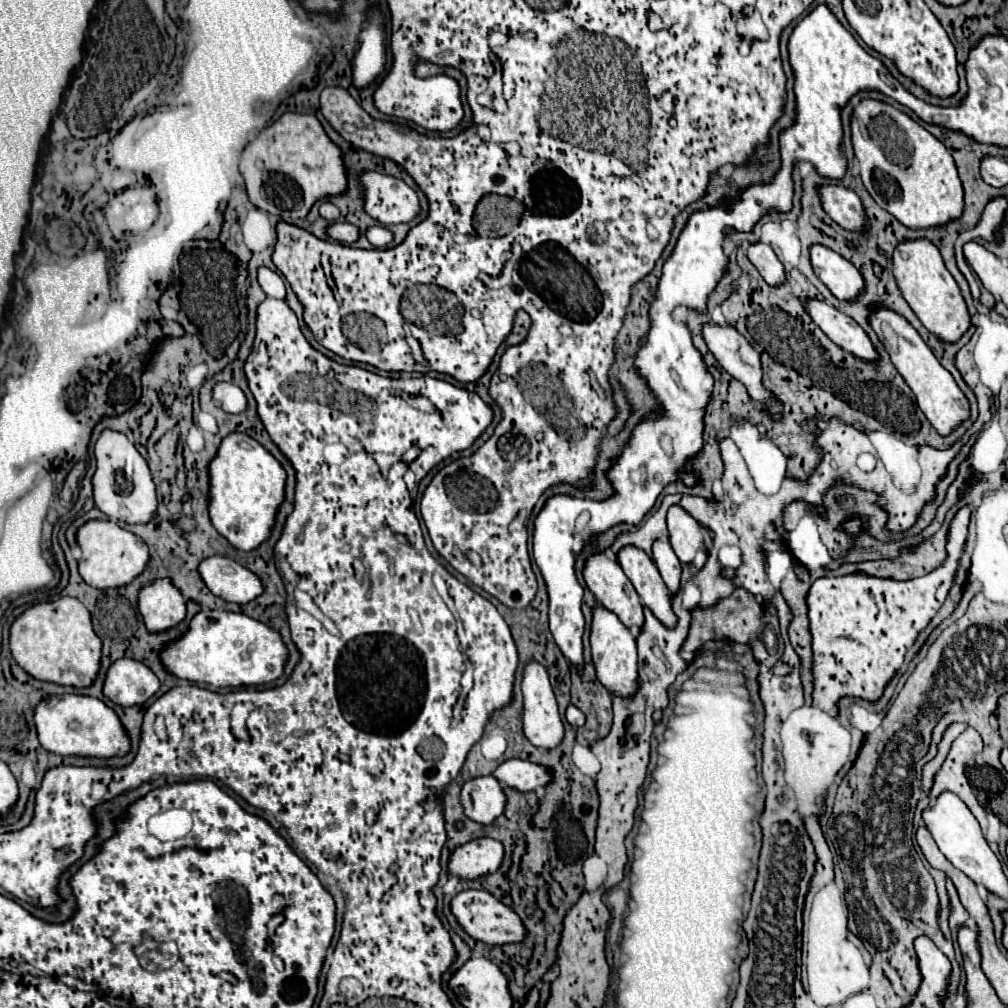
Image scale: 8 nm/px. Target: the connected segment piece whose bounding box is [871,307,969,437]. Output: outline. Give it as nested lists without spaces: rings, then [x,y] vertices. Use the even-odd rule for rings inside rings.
[[[881,307],[871,315],[871,327],[879,335],[881,343],[885,345],[887,353],[891,355],[891,361],[899,369],[899,373],[905,377],[907,385],[917,397],[919,409],[925,413],[929,423],[935,427],[939,435],[953,433],[965,419],[969,419],[969,401],[965,393],[959,389],[951,373],[939,363],[939,359],[931,353],[927,343],[921,339],[921,335],[909,325],[905,317],[899,317],[899,313]]]

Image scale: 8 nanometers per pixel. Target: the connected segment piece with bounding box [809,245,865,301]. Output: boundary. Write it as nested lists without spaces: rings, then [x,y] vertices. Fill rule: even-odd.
[[[813,245],[811,249],[811,265],[817,273],[817,277],[829,287],[829,291],[839,301],[855,301],[859,293],[865,291],[865,281],[859,269],[847,259],[843,259],[839,253],[823,247]]]

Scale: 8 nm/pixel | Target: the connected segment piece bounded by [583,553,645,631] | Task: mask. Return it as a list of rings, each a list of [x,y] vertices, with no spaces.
[[[597,553],[587,561],[583,577],[597,601],[615,613],[627,629],[643,629],[643,603],[617,561]]]

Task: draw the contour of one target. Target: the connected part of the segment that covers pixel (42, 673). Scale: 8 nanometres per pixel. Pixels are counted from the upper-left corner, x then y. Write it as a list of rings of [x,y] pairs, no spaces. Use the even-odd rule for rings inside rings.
[[[61,597],[57,601],[49,603],[37,603],[31,609],[27,609],[13,625],[9,635],[9,645],[13,659],[19,663],[21,669],[25,669],[31,677],[37,681],[51,681],[57,685],[71,685],[71,687],[89,687],[99,675],[101,669],[101,639],[95,635],[91,625],[91,615],[83,607],[79,599],[73,597]]]

